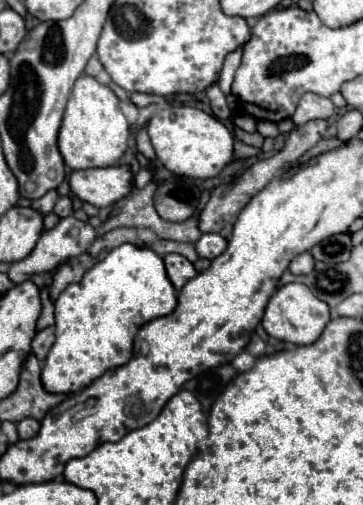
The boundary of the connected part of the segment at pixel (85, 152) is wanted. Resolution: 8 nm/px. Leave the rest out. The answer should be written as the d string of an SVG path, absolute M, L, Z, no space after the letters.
M81 75L69 97L63 123L59 129L59 153L69 169L91 169L91 167L111 167L127 151L129 123L119 109L119 99L115 93L95 81L93 77Z

